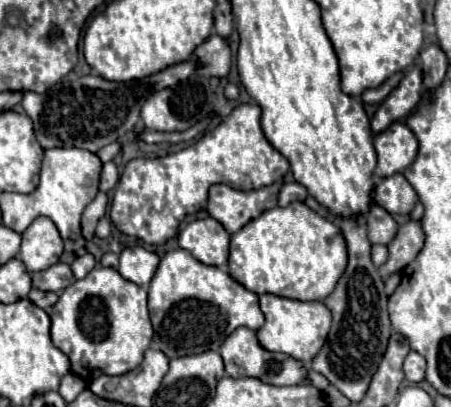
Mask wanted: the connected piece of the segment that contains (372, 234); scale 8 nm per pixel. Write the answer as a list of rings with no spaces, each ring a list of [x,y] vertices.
[[[373,206],[369,216],[367,216],[367,224],[369,224],[369,242],[371,244],[389,244],[399,230],[399,224],[393,220],[391,214],[387,214],[387,210],[383,210],[381,206]]]

